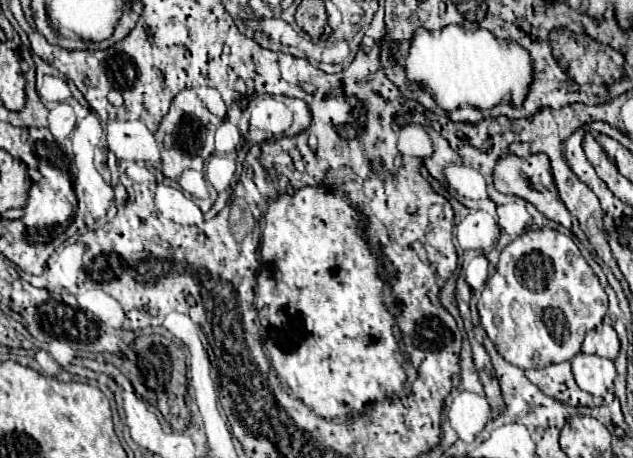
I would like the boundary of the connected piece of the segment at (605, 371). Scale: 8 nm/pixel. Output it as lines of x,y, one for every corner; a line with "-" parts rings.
577,353
571,359
571,369
575,383
597,397
605,397
615,379
615,365
611,359
603,359
599,355
587,355
587,353

